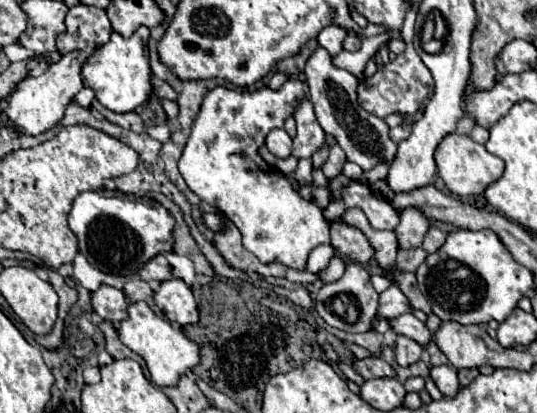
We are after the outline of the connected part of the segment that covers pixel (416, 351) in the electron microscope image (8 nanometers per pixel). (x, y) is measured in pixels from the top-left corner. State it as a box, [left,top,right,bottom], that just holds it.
[394,335,422,367]

